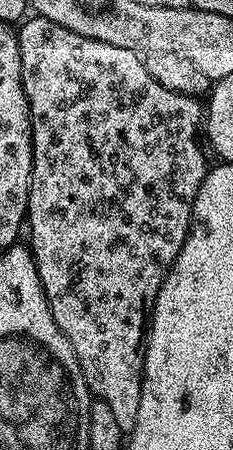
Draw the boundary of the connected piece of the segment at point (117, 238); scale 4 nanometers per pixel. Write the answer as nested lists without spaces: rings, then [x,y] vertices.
[[[38,17],[28,18],[18,28],[17,34],[21,53],[21,77],[31,114],[33,161],[25,220],[26,230],[31,230],[31,255],[41,277],[47,304],[53,313],[53,321],[57,321],[57,329],[61,329],[69,345],[73,345],[73,353],[77,353],[81,373],[92,396],[105,401],[121,431],[130,433],[137,421],[137,409],[141,409],[143,353],[151,309],[163,284],[165,269],[174,265],[177,253],[181,253],[181,245],[185,245],[185,237],[191,228],[191,206],[197,197],[197,189],[201,189],[201,181],[209,170],[209,162],[207,163],[198,141],[195,140],[195,122],[204,118],[205,107],[196,96],[165,89],[165,85],[153,81],[153,77],[149,77],[149,69],[145,69],[140,52],[133,49],[121,49],[121,45],[105,45],[105,41],[81,37],[81,33],[73,33],[73,29],[65,29],[53,21]]]

